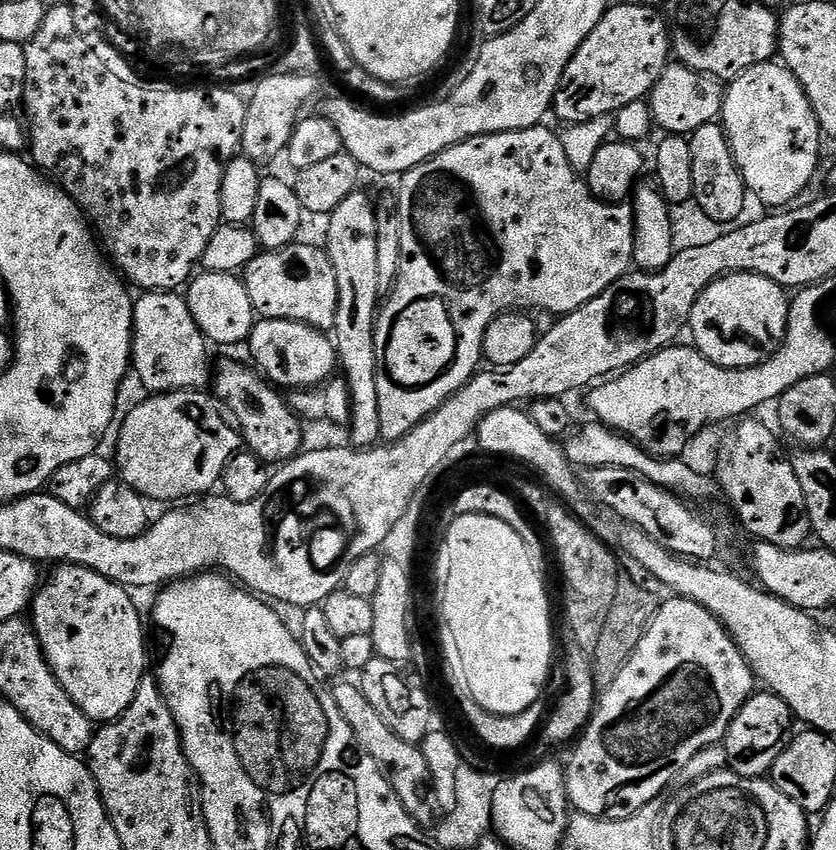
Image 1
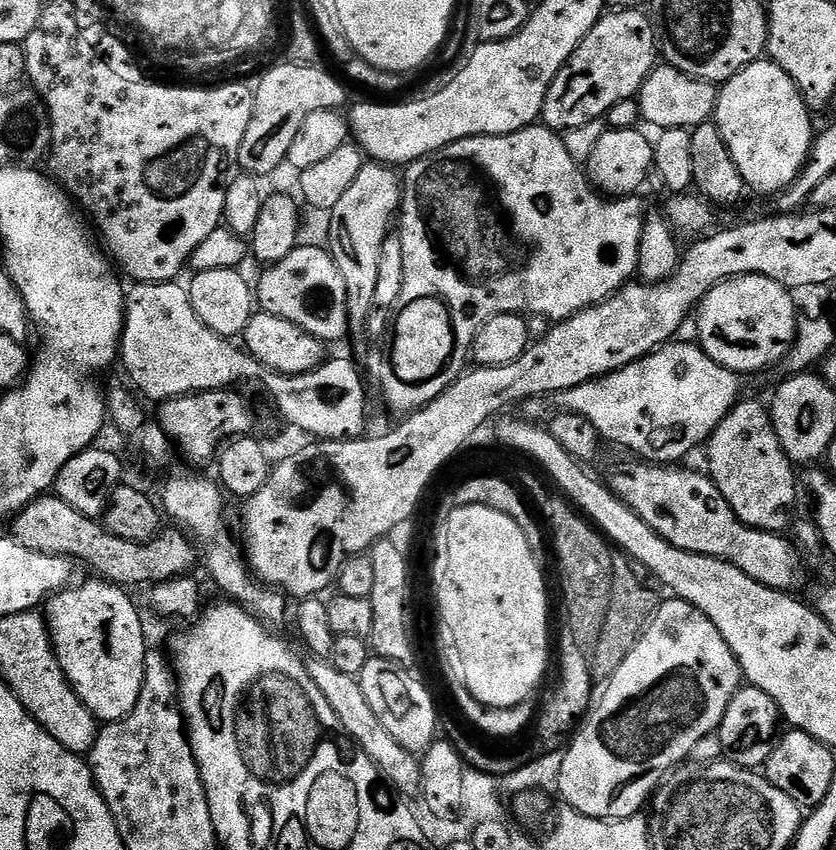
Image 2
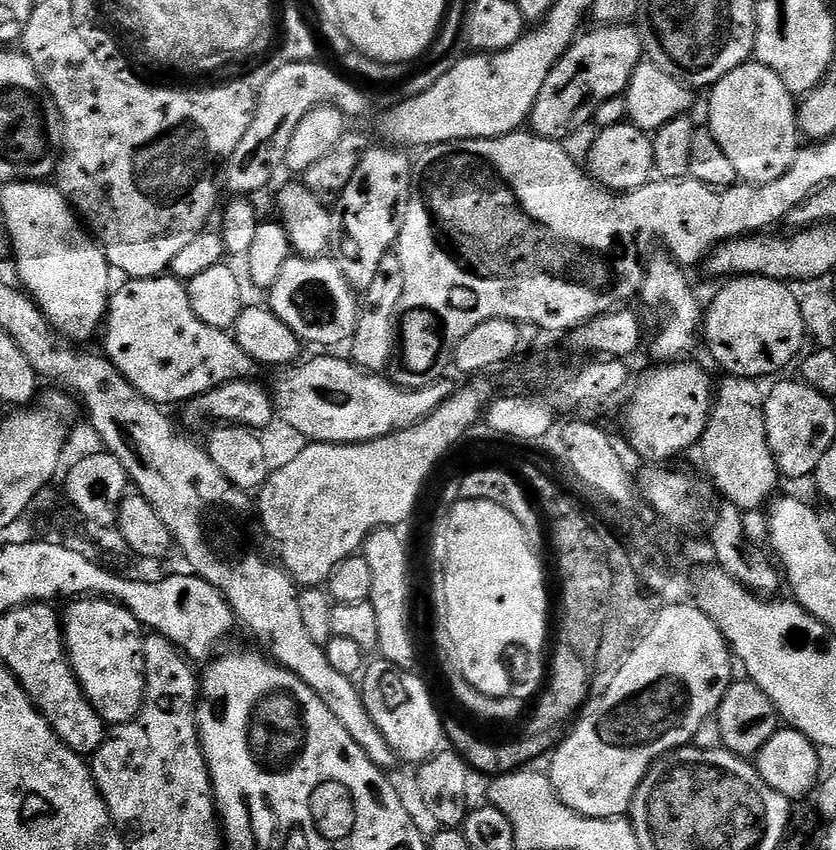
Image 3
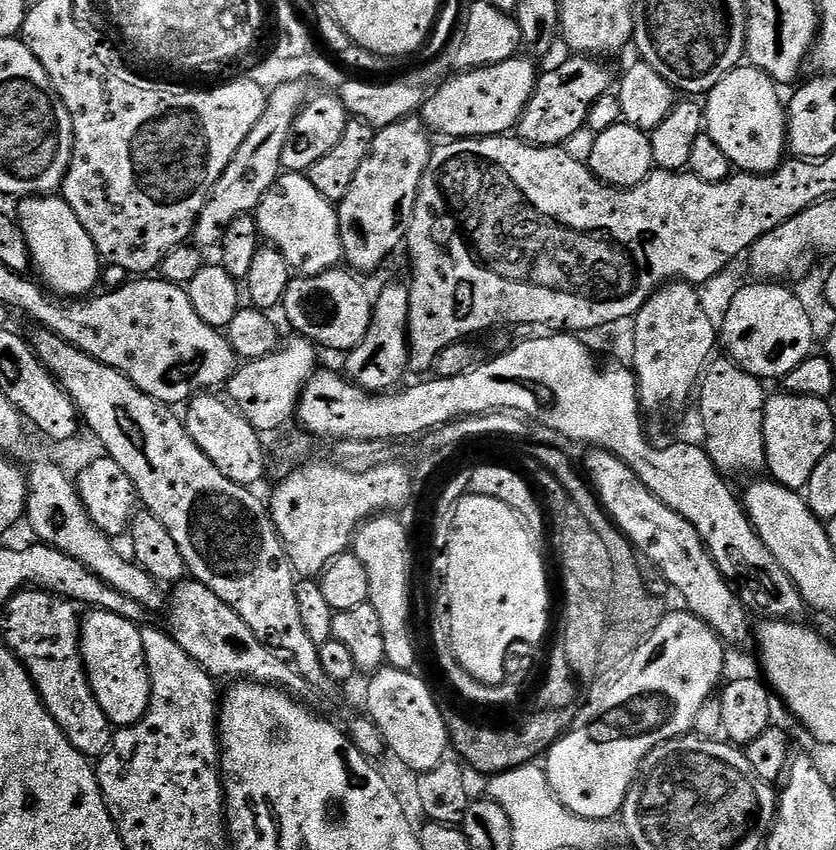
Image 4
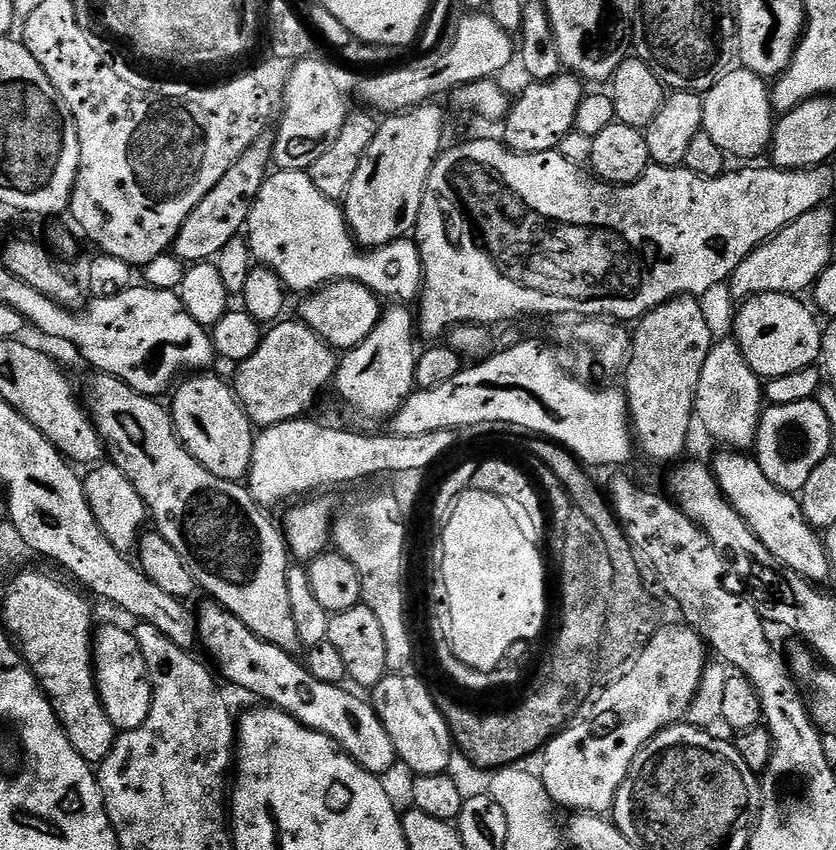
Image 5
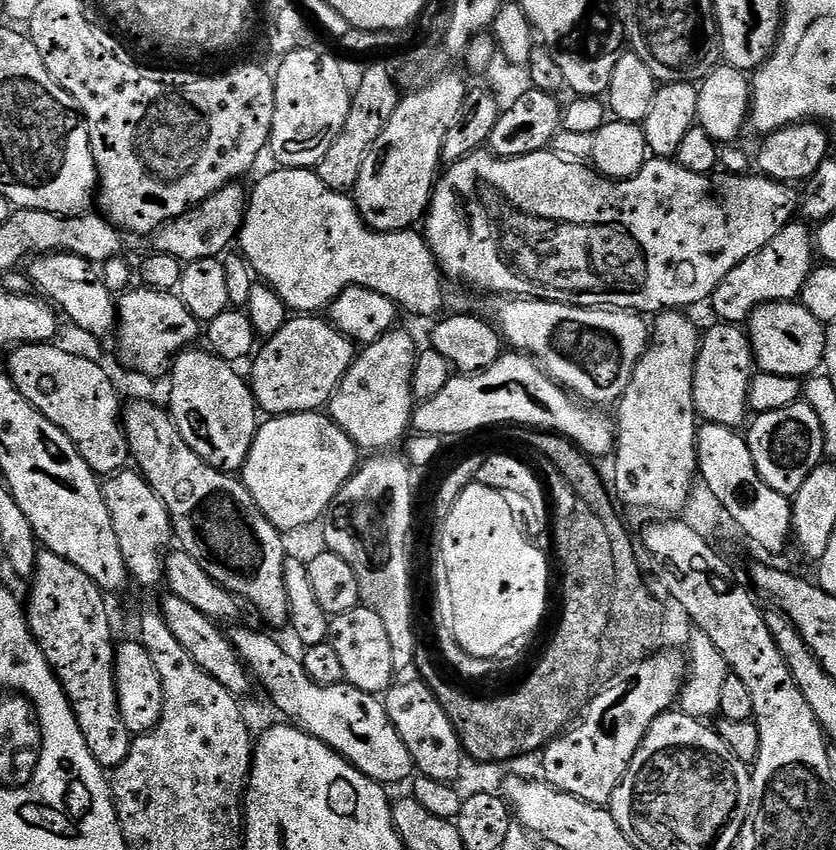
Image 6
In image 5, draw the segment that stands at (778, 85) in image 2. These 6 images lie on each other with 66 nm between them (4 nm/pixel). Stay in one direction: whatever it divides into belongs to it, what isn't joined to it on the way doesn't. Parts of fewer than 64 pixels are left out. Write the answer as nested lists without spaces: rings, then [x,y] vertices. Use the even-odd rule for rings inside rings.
[[[740,66],[725,72],[713,88],[703,93],[703,97],[702,131],[710,134],[710,138],[714,138],[714,143],[729,157],[741,156],[744,162],[752,162],[755,161],[752,160],[755,156],[760,156],[763,152],[765,155],[769,151],[774,127],[774,109],[765,77]]]

